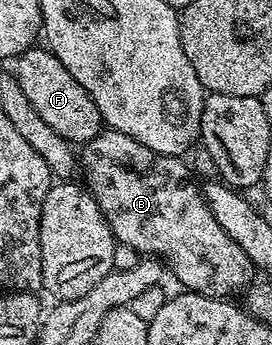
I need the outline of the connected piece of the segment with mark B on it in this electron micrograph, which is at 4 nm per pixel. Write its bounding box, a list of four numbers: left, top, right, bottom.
[80,128,256,299]

